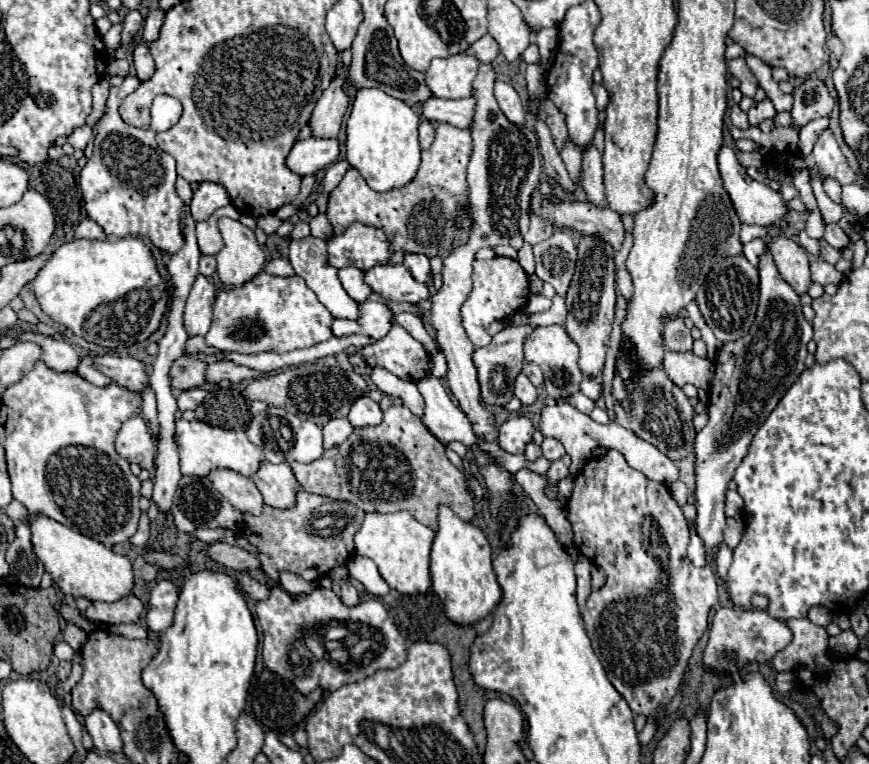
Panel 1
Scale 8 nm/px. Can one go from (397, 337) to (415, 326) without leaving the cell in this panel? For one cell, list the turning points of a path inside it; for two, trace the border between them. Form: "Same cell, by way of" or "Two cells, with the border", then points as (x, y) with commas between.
Two cells, with the border (394, 321), (402, 326), (404, 330), (407, 330), (408, 334), (412, 335), (412, 338), (420, 342), (430, 357)

